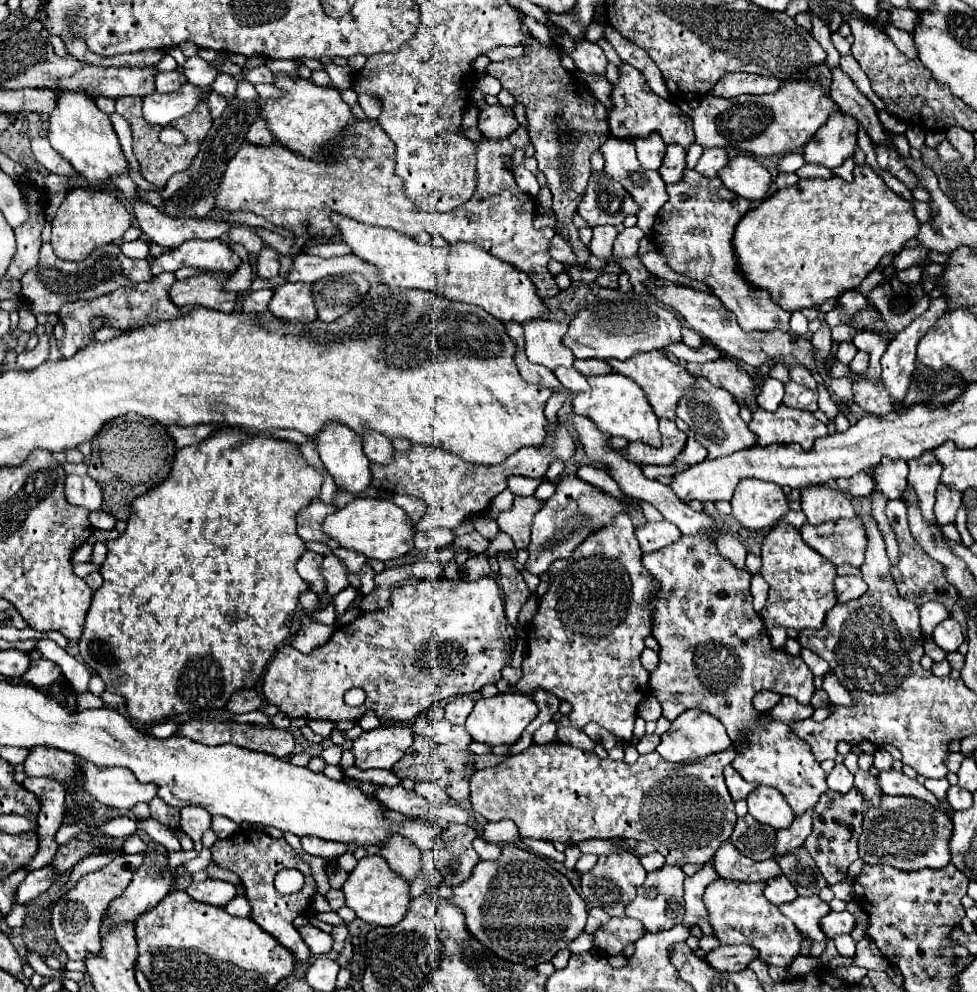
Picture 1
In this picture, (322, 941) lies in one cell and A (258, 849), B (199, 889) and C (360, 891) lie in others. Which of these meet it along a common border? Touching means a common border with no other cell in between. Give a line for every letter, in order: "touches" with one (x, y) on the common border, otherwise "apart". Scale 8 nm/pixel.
A: touches (304, 942)
B: apart
C: apart

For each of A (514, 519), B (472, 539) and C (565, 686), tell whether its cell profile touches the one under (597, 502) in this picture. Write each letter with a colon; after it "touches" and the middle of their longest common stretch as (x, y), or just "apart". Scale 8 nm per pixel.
A: touches (532, 524)
B: apart
C: touches (584, 540)

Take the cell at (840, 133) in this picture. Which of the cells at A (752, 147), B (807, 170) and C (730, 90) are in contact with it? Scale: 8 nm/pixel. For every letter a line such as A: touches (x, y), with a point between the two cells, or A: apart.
A: touches (817, 129)
B: touches (821, 164)
C: apart

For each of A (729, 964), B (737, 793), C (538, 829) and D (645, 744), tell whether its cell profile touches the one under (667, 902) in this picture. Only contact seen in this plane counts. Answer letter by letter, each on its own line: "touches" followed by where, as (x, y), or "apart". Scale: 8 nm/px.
A: apart
B: apart
C: touches (673, 864)
D: apart

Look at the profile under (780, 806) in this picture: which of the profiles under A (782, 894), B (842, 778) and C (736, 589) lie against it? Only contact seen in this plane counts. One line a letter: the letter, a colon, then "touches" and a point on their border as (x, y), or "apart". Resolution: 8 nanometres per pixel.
A: apart
B: apart
C: touches (782, 796)

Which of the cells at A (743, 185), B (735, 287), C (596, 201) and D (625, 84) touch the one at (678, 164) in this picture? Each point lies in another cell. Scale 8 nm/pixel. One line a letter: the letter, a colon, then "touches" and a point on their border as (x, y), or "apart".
A: apart
B: touches (678, 180)
C: apart
D: touches (677, 145)

